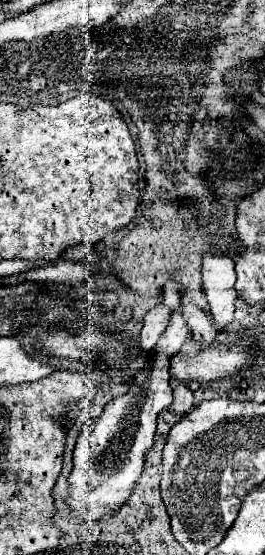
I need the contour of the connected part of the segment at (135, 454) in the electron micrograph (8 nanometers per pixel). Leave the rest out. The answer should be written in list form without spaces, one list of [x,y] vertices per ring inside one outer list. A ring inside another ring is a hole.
[[[176,308],[170,316],[168,328],[154,346],[154,352],[158,356],[154,356],[150,360],[150,366],[132,380],[130,390],[124,396],[112,400],[104,408],[102,416],[94,422],[94,426],[80,434],[74,448],[74,468],[68,478],[70,498],[66,498],[66,504],[74,510],[78,520],[94,522],[98,518],[108,518],[116,514],[120,504],[128,500],[132,488],[142,474],[144,454],[152,446],[156,416],[172,404],[172,388],[168,384],[170,356],[182,348],[188,336],[190,328],[182,320],[180,308]]]

